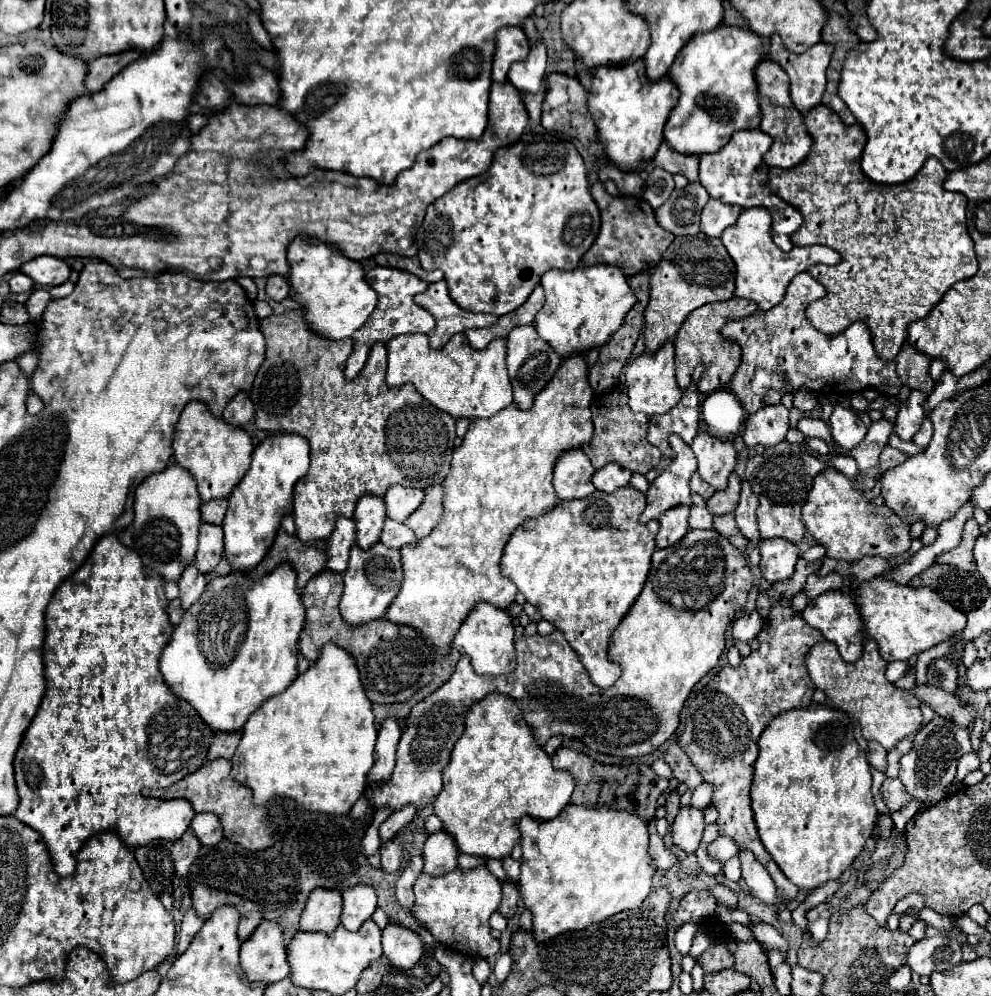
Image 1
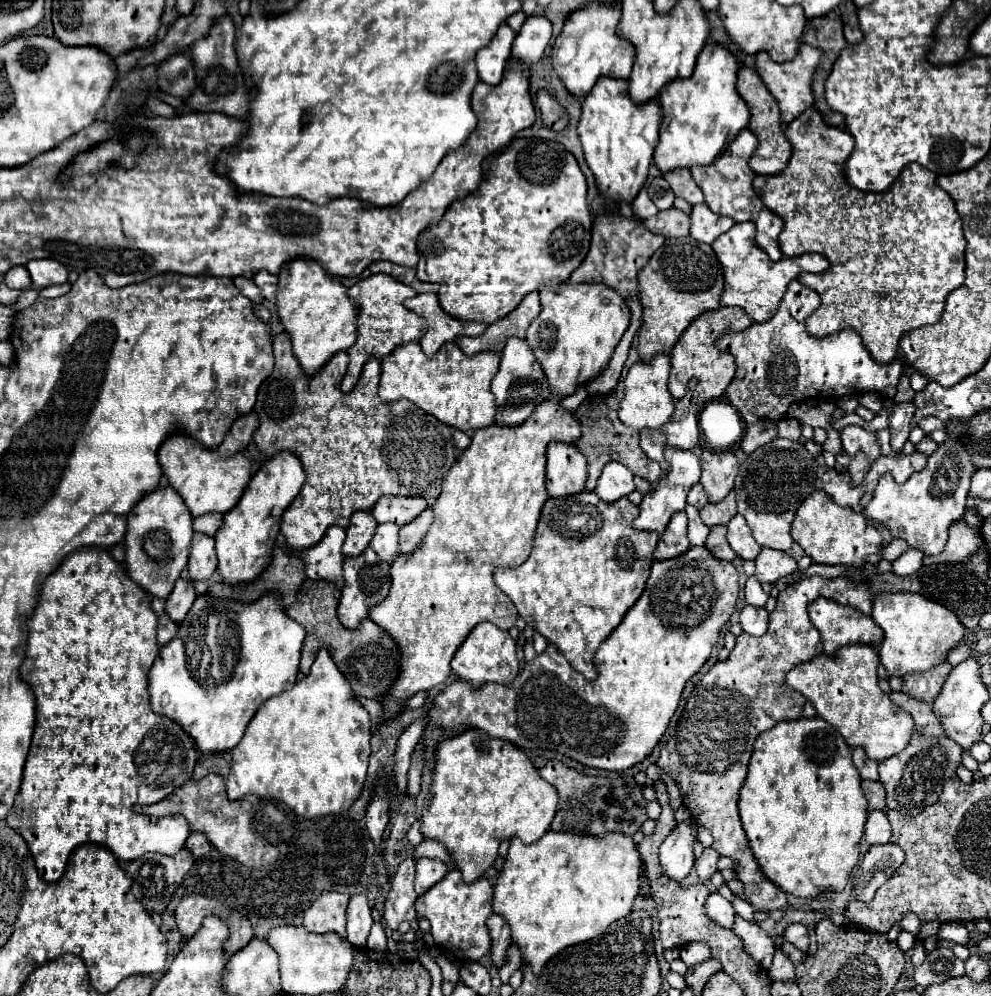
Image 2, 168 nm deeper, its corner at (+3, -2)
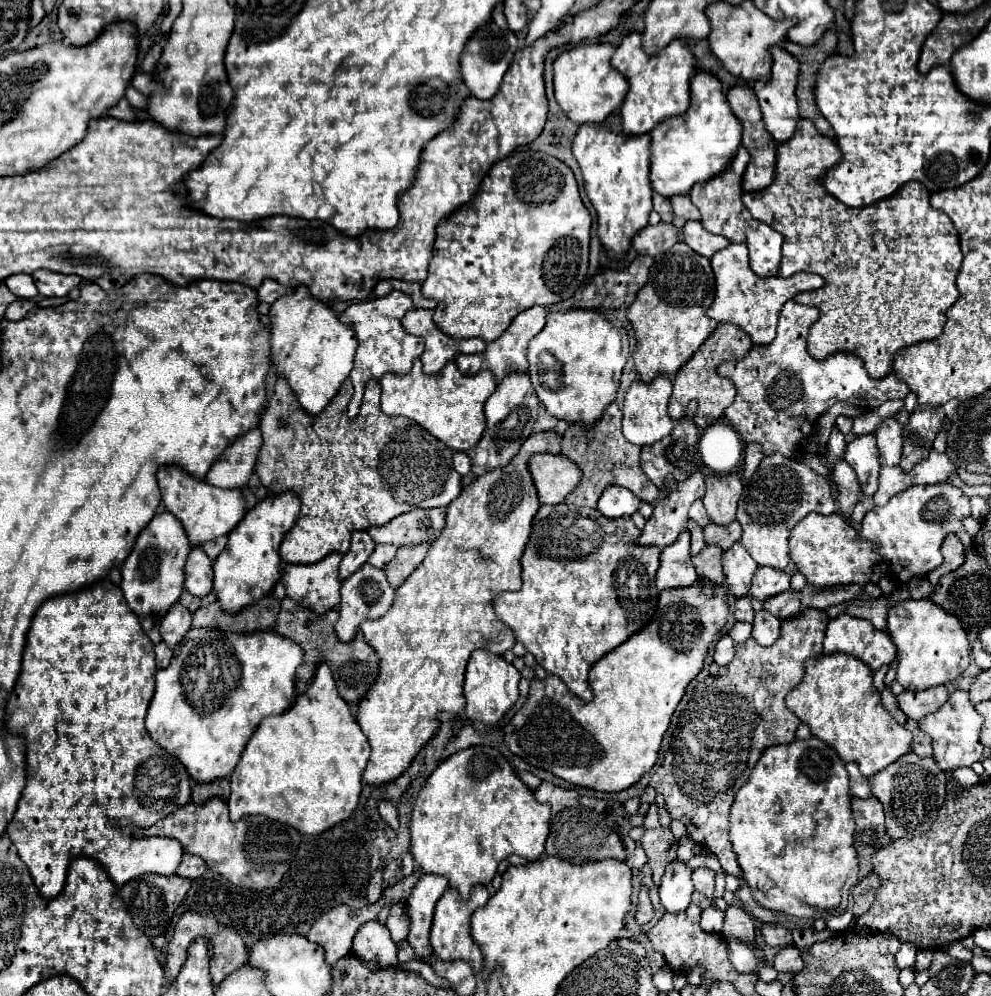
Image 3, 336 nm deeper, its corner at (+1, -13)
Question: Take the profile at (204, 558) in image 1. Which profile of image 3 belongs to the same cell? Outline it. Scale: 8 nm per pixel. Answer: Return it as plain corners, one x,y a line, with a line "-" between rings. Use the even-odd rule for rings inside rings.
201,548
189,552
185,564
185,590
193,596
205,596
213,590
213,562

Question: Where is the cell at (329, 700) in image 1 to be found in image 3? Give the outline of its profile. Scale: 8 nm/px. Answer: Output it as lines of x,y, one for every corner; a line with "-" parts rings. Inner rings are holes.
325,664
317,668
315,680
309,690
297,698
295,706
283,714
263,718
255,734
251,736
235,772
231,774
229,812
233,820
243,816
267,816
277,822
285,822
301,834
317,836
327,828
347,820
357,808
359,794
363,790
361,776
369,760
367,736
351,716
347,702
337,694
333,676

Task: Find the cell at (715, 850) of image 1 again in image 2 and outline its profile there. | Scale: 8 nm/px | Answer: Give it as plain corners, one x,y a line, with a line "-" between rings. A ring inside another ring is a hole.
707,847
705,851
703,851
703,855
695,861
695,869
697,869
697,875
703,879
703,881
707,881
707,879
711,879
711,875
717,871
717,863
719,863
719,853
713,849
713,847

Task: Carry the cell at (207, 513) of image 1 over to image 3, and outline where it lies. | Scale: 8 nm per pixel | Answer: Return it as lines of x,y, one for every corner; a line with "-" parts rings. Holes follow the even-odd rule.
227,536
215,538
215,540
211,540
211,542
205,542
201,548
205,550
205,554
207,554
211,560
217,560
217,556
223,552
225,544
227,544

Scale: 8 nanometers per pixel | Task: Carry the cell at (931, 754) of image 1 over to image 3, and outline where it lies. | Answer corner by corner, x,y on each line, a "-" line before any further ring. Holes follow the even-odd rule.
913,752
903,754
897,762
869,778
871,794
883,804
887,834
895,838
913,838
925,834
937,820
937,812
945,802
945,774
935,766
933,758
919,758

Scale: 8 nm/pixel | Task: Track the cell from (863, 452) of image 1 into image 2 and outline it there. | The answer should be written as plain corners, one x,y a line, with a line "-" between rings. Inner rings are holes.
859,451
859,453
851,459
847,471
849,471
851,479
853,479
853,485
859,485
859,483
865,479
865,475
867,475
867,471
869,471
869,465
871,465
871,459
869,459
863,451

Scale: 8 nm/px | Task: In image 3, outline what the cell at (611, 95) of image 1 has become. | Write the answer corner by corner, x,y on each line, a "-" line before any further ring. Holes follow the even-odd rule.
605,124
581,126
573,140
573,154
575,154
581,174
583,174
585,194
597,212
597,236
601,240
605,254
617,262
627,260
631,240
649,224
649,214
653,210
653,206
651,206
653,190
649,184
649,156
651,156
649,148
651,148
651,140
647,134
627,138
623,134
613,134

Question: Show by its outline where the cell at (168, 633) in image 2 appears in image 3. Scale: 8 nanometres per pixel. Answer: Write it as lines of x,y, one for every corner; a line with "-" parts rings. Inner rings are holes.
159,642
159,644
155,646
155,654
157,654
157,670
167,668
167,666
169,666
169,660
171,660
171,656
173,656
173,652
171,652
167,646
163,646
163,642

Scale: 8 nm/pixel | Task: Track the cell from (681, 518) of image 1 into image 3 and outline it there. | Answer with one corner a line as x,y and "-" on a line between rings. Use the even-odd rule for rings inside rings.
685,530
683,534
679,534
673,546
661,552
661,566
657,570
657,588
659,590
687,588
693,586
695,580
697,580
697,572
691,562
689,534

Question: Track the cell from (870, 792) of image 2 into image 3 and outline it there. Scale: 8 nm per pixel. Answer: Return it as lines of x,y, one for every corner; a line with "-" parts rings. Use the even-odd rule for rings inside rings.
851,798
851,810
855,818
855,850
859,856
875,856
885,844
885,814
879,800
871,798

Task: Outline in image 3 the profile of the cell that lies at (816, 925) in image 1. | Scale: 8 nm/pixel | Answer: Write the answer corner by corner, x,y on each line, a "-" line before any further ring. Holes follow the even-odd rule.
785,946
779,950
779,954
773,960
773,966
777,972
789,972
789,974
799,974
803,970
803,960
801,954
795,946

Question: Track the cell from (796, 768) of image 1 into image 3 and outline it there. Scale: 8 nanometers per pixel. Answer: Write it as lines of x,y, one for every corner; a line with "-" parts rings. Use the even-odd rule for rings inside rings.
819,738
793,740
789,744
771,746
763,752
755,768
751,770
745,786
735,794
735,802
729,812
729,840
737,862
743,872
743,880
751,888
753,900
771,910
799,918
816,918
829,910
843,910
847,906
849,890
857,884
857,852
853,848
849,778
845,764
837,758

